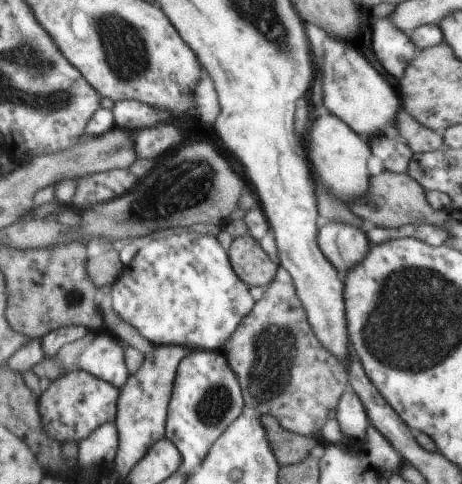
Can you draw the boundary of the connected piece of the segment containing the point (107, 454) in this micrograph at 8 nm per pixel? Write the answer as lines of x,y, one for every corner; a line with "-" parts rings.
104,424
95,429
78,447
78,463
84,466
114,462
119,448
117,425

